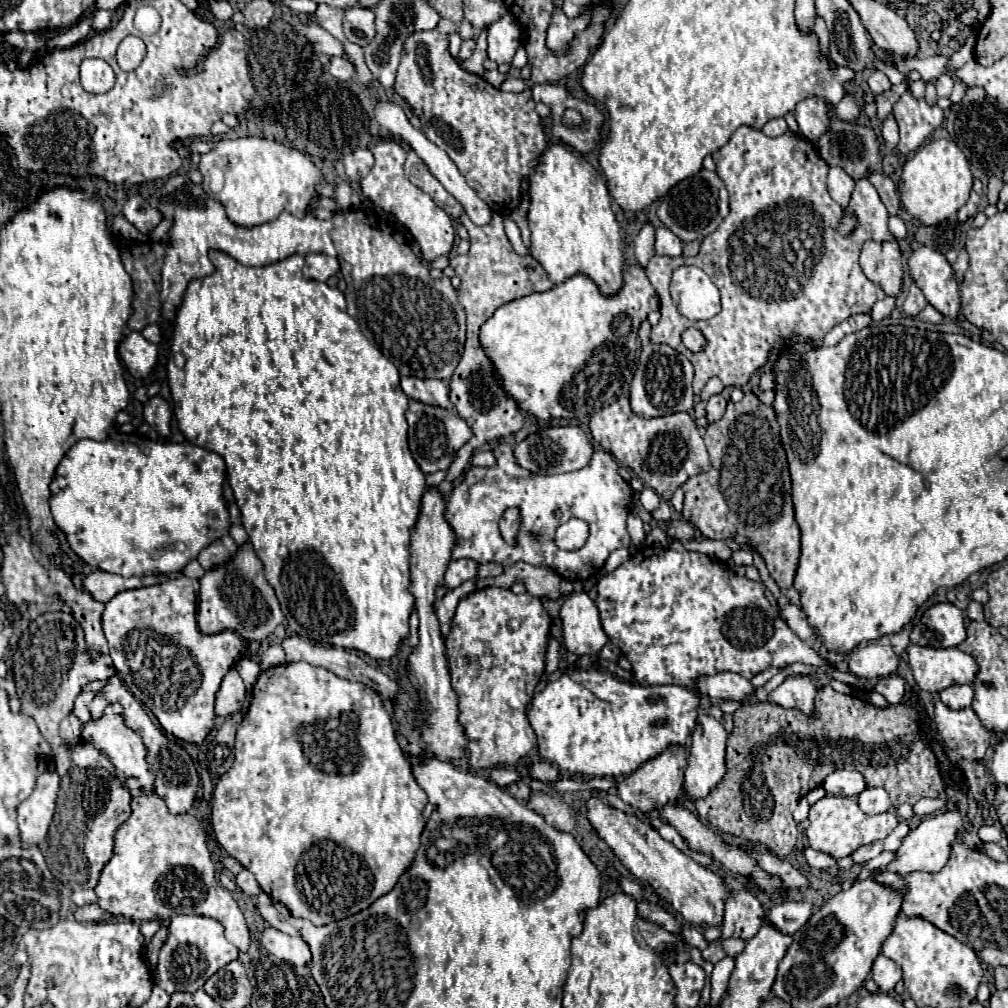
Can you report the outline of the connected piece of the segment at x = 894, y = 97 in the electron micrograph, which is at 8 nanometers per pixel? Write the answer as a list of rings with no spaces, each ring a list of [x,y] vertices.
[[[903,81],[900,85],[892,86],[891,90],[879,94],[876,97],[876,117],[880,127],[882,127],[885,119],[892,111],[892,106],[900,99],[901,95],[908,89],[909,85],[906,81]]]

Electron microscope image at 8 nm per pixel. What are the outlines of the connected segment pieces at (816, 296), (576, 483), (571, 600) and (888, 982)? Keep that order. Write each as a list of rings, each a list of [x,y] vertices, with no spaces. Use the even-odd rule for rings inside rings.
[[[740,126],[726,146],[722,146],[718,152],[714,152],[716,160],[716,172],[724,180],[726,190],[730,192],[730,214],[724,218],[724,222],[716,228],[716,232],[708,234],[702,240],[700,252],[694,258],[668,258],[668,256],[654,256],[650,258],[646,266],[646,274],[654,286],[654,290],[660,296],[660,322],[652,328],[652,342],[656,344],[668,344],[676,352],[684,354],[694,370],[694,394],[698,396],[708,382],[708,378],[718,376],[724,386],[740,388],[750,382],[752,374],[766,366],[766,362],[778,352],[780,346],[798,340],[798,342],[820,342],[826,332],[830,332],[832,326],[848,320],[854,314],[868,314],[872,306],[882,300],[886,294],[874,286],[860,270],[858,256],[866,240],[874,242],[892,242],[894,234],[888,230],[888,212],[882,204],[880,196],[876,194],[876,188],[868,180],[856,182],[856,188],[850,196],[850,210],[860,216],[860,230],[852,232],[850,236],[840,236],[834,232],[834,224],[838,222],[838,216],[842,216],[844,208],[832,200],[826,176],[828,176],[828,164],[820,158],[814,144],[806,142],[802,136],[792,134],[790,130],[778,138],[768,138],[764,132]],[[678,266],[698,266],[706,270],[708,276],[712,276],[714,284],[720,290],[722,296],[722,312],[710,320],[686,320],[674,306],[670,298],[670,278],[672,272]],[[714,266],[720,266],[722,276],[714,276]],[[694,326],[698,328],[706,340],[708,346],[704,352],[692,354],[682,344],[680,336],[682,332]]]
[[[498,444],[492,448],[496,458],[494,466],[488,468],[468,468],[462,480],[456,482],[452,494],[446,502],[446,518],[456,534],[456,546],[452,548],[452,560],[472,558],[476,562],[498,562],[502,566],[512,566],[516,562],[528,562],[532,566],[546,566],[560,572],[562,578],[572,582],[584,582],[594,576],[606,562],[606,558],[618,550],[630,546],[630,534],[626,530],[626,518],[632,504],[632,488],[618,474],[618,464],[614,458],[598,450],[594,452],[588,466],[566,472],[566,474],[532,474],[520,468],[514,460],[512,448],[508,444]],[[468,486],[468,500],[466,500]],[[508,508],[520,510],[520,528],[514,544],[508,544],[498,528],[502,514]],[[560,508],[562,516],[556,518],[554,510]],[[570,518],[584,520],[592,530],[590,538],[580,550],[564,552],[554,544],[554,532],[560,522]],[[532,532],[538,538],[532,538]]]
[[[574,590],[560,608],[562,642],[564,646],[582,656],[598,654],[608,642],[606,632],[600,626],[600,616],[594,600],[584,590]]]
[[[880,954],[872,966],[872,978],[878,984],[880,992],[892,992],[894,986],[902,980],[902,970],[896,962],[892,962],[890,958]]]

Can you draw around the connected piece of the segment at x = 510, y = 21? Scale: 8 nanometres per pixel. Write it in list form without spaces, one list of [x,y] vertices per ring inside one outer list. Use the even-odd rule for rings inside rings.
[[[504,14],[488,28],[488,58],[496,64],[512,62],[516,48],[522,44],[522,26],[512,14]]]

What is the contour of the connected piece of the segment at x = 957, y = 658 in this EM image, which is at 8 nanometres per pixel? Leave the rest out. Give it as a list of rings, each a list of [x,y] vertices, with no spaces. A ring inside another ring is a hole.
[[[910,646],[910,668],[918,686],[926,692],[940,692],[954,684],[972,684],[976,678],[976,660],[960,648],[922,648]]]

